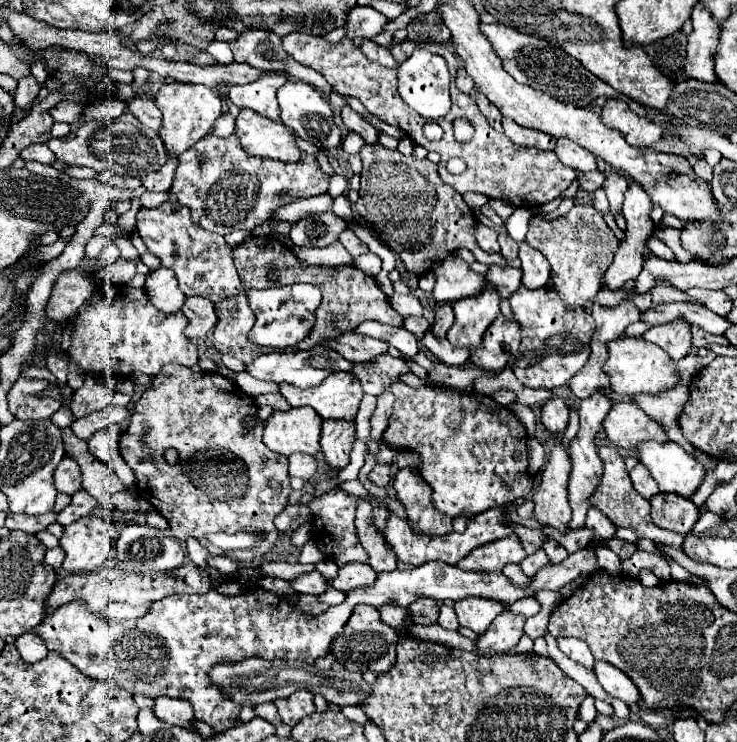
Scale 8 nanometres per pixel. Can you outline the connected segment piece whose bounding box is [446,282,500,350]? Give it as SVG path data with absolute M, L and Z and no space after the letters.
M486 282L482 294L478 294L476 298L464 298L462 302L456 302L452 306L456 320L446 332L448 342L466 350L480 346L484 330L488 330L488 326L500 314L498 302L498 294L490 282Z

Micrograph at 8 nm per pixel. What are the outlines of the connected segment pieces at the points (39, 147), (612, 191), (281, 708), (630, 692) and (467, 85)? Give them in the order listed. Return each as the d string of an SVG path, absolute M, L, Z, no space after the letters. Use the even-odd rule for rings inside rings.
M32 144L26 150L22 150L20 154L22 160L36 160L42 164L52 164L56 160L56 156L52 154L52 150L46 144Z
M610 172L604 180L604 192L608 196L608 202L610 202L610 214L616 216L620 210L622 210L622 196L628 188L628 182L626 178L620 174L620 172Z
M296 690L292 696L288 698L280 698L274 700L278 714L282 718L284 724L288 726L296 726L296 722L300 722L304 716L314 712L314 694L308 690Z
M596 660L594 662L594 674L596 674L598 682L602 684L602 688L610 696L614 696L626 704L638 704L640 702L640 694L636 692L634 682L630 678L626 678L622 674L622 670L618 670L616 666Z
M458 68L458 74L456 74L456 88L464 94L468 94L472 88L474 88L474 82L472 78L468 76L468 72L464 68Z

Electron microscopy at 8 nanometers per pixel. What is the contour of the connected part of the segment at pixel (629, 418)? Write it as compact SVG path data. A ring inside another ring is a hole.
M620 402L614 404L608 416L604 418L604 430L608 440L624 450L636 448L640 442L668 442L664 426L650 416L646 416L636 404Z

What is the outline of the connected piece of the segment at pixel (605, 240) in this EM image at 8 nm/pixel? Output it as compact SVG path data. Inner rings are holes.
M576 204L568 214L550 222L540 216L532 216L528 222L526 242L544 254L550 264L550 282L560 298L570 306L586 306L598 294L602 276L620 246L602 214L590 204Z

